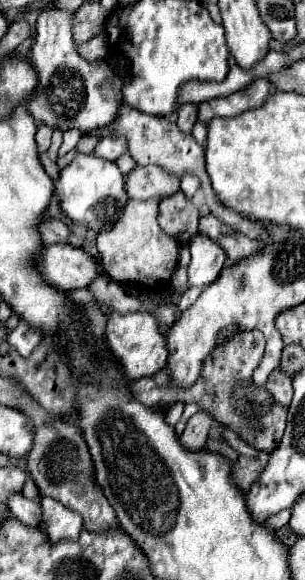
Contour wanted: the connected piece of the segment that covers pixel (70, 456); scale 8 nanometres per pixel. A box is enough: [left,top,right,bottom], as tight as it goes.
[26,403,120,533]

